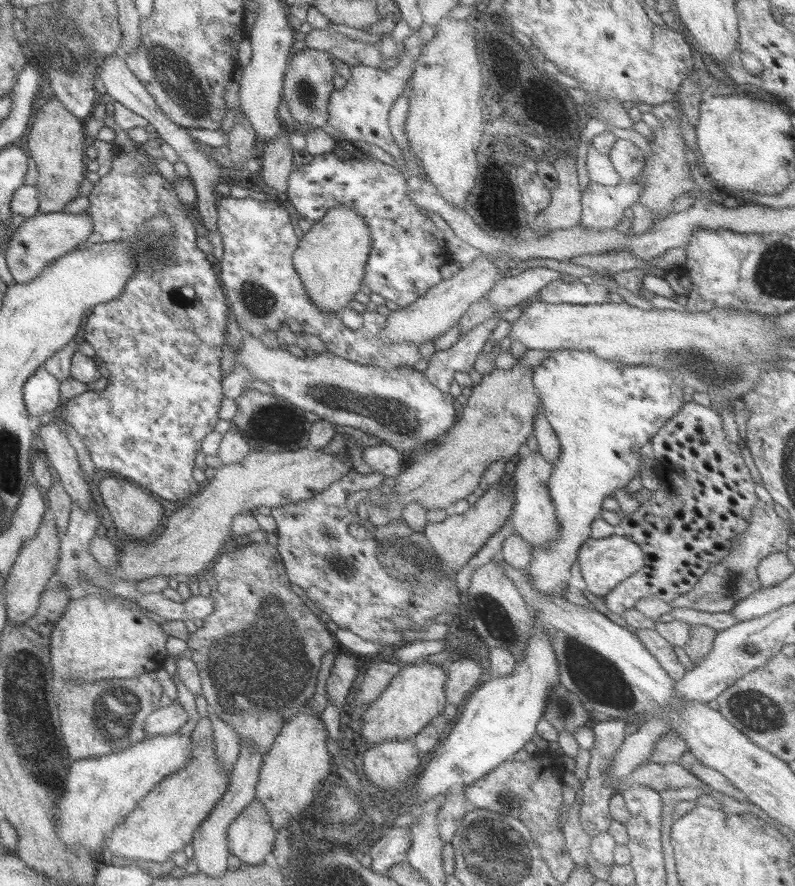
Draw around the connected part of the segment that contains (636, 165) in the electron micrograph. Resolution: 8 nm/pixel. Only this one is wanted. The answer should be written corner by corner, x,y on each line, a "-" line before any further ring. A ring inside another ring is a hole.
616,139
607,155
621,184
633,181
638,176
638,172
641,172
644,167
644,158
646,158
643,151
624,139

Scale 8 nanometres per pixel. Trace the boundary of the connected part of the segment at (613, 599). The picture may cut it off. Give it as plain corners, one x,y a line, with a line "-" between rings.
691,400
684,403
650,438
649,446
653,452
651,458
655,460
652,470
656,474
657,489
637,510
627,512
620,518
616,527
623,538
639,546
645,562
637,572
616,584
603,596
609,612
621,616
624,610
646,596
668,603
685,594
709,567
717,566
728,555
732,538
737,538
747,528
752,508
758,501
753,491
754,481
739,452
738,445
741,442
727,441
721,422
720,414

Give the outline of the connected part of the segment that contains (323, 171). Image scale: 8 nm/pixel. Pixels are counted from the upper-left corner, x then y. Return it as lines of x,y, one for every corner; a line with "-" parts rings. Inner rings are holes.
329,152
325,155
314,156
309,163
300,166
291,176
287,177
284,197
293,210
309,223
315,223
323,218
327,210
334,206
349,206
351,210
354,210
354,213
366,223
371,239
362,284
373,294
397,305
397,308
406,308
442,280
439,269
442,264
445,265
451,261
443,241
443,233
433,225
428,217
421,214
421,209
419,210
406,195
408,191
406,187
410,184
406,175
371,155
359,155
355,158
337,156

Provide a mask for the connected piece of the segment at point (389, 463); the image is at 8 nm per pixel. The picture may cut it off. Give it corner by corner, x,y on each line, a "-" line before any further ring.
387,445
369,446
362,449
360,462
367,464
372,472
382,474
383,480
390,482
402,472
403,455

